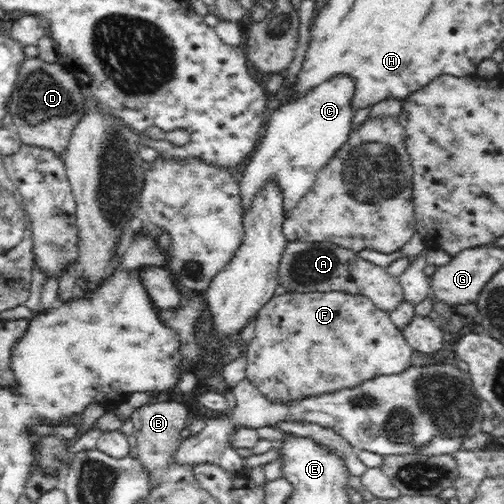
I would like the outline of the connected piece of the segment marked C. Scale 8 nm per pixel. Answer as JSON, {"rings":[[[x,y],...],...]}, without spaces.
{"rings":[[[347,74],[336,75],[309,91],[304,98],[284,104],[270,113],[266,134],[250,155],[250,162],[240,178],[240,207],[242,214],[248,210],[252,198],[268,182],[280,186],[283,198],[284,218],[306,194],[316,178],[316,173],[331,160],[340,146],[350,137],[352,97],[355,82]]]}

